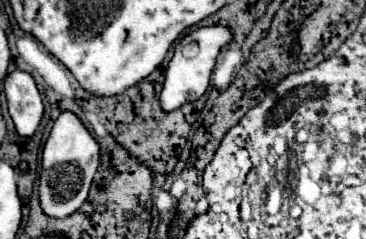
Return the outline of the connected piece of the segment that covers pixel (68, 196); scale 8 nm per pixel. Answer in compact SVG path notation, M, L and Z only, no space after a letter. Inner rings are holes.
M64 111L54 121L54 127L42 149L42 171L40 171L38 193L44 215L62 219L76 213L88 197L98 163L100 163L100 147L96 139L90 135L90 131L82 125L82 121L74 113Z

